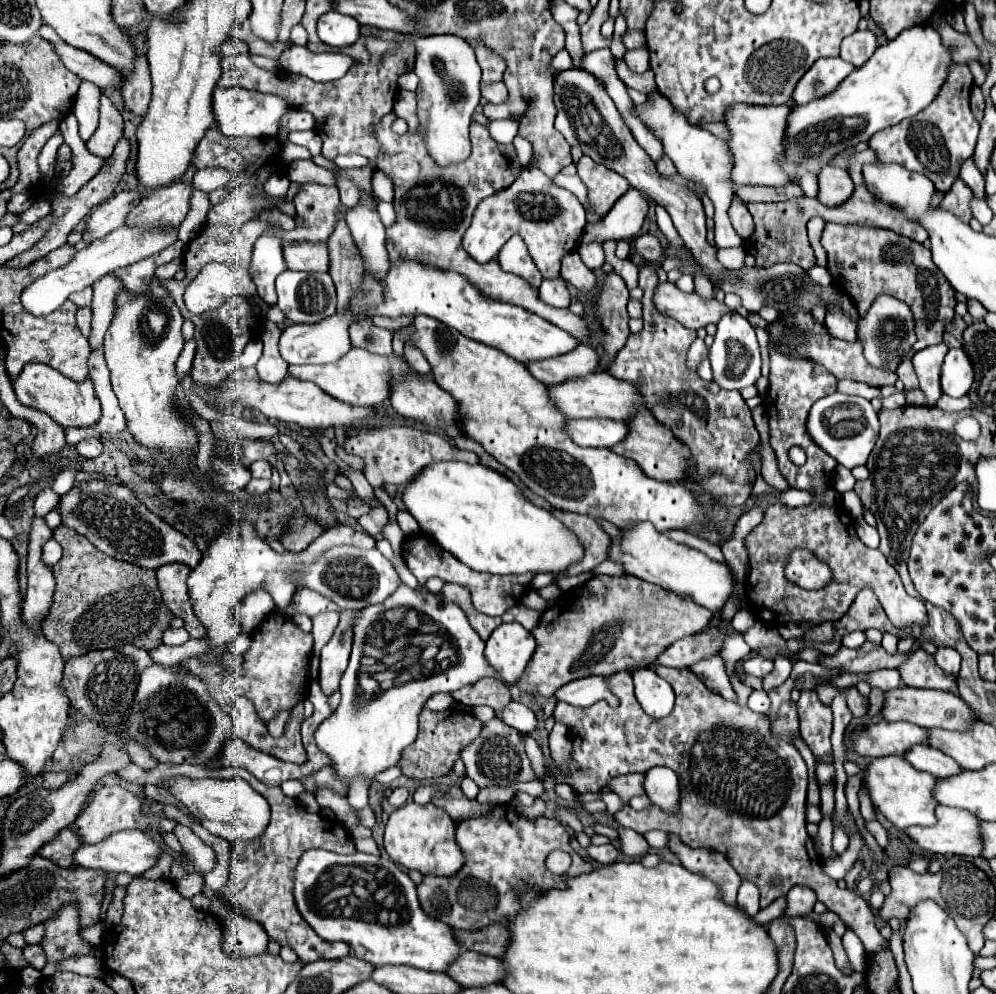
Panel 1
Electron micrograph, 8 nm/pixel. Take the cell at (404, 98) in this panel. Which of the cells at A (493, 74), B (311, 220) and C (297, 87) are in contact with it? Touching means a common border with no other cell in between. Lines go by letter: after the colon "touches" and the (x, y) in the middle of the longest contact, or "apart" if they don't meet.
A: apart
B: apart
C: touches (395, 100)

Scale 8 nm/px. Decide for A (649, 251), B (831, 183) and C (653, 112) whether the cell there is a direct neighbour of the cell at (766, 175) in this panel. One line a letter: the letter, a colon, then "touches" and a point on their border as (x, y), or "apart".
A: apart
B: apart
C: touches (732, 161)

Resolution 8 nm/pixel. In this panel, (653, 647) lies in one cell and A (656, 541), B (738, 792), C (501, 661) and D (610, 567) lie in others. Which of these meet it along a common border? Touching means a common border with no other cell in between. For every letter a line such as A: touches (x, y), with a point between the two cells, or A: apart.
A: touches (672, 592)
B: touches (618, 671)
C: touches (530, 658)
D: touches (610, 574)

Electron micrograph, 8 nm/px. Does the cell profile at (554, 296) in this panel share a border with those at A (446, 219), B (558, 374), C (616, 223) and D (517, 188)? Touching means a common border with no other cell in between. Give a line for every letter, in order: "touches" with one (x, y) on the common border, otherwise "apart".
A: touches (547, 303)
B: apart
C: apart
D: touches (551, 278)

